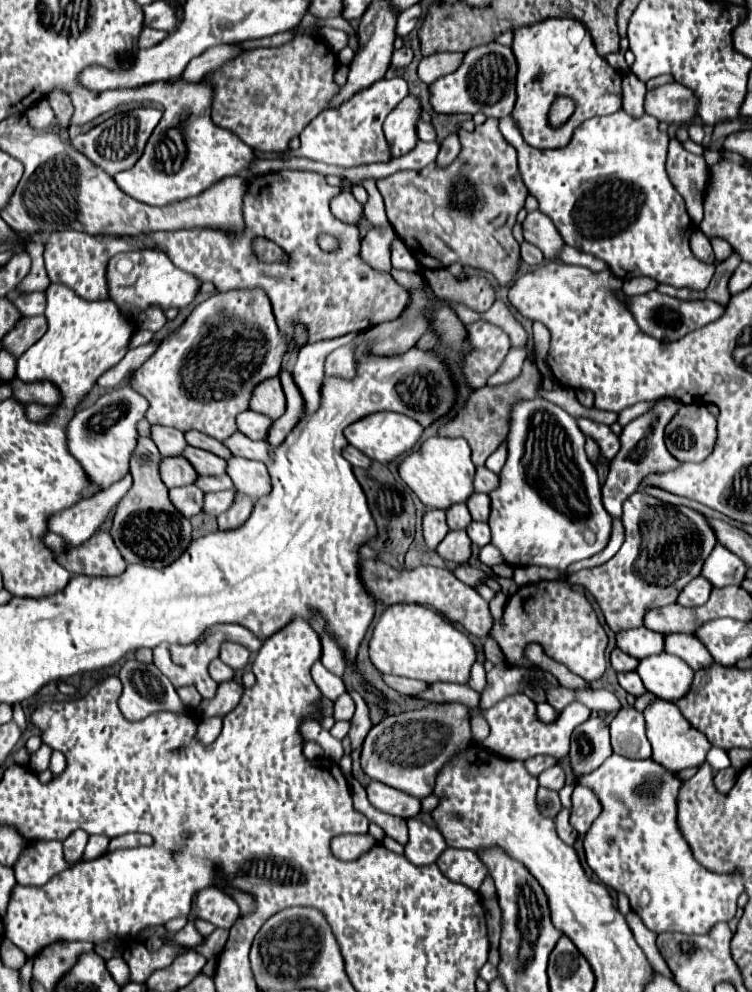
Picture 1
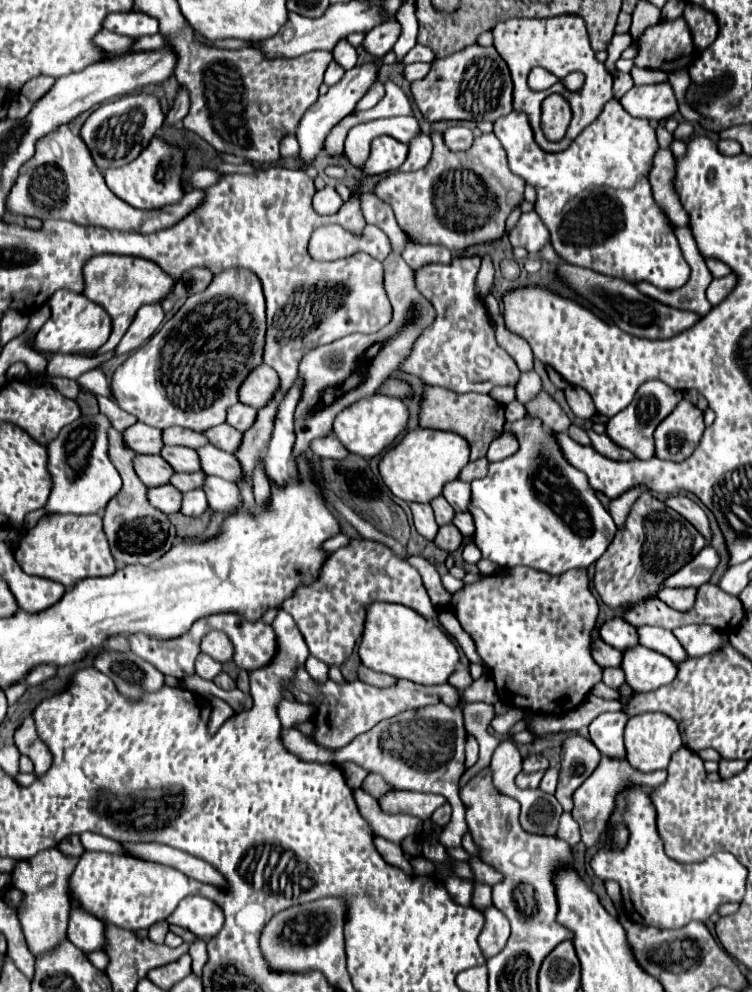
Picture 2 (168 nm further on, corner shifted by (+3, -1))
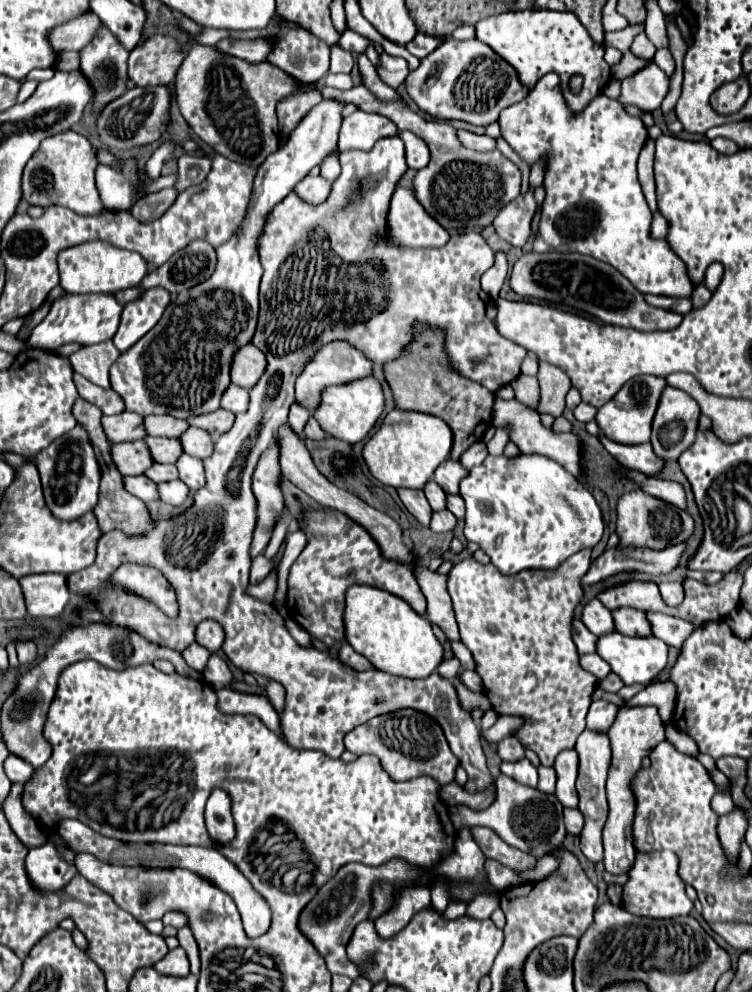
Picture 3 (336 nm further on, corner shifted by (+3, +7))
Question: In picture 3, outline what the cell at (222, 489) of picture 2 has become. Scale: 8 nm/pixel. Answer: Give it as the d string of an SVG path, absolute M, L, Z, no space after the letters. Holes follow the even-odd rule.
M182 454L182 456L178 458L176 466L178 466L178 472L180 472L180 480L182 480L184 484L188 484L192 492L204 488L206 476L204 476L204 464L202 464L202 460L196 460L194 456Z

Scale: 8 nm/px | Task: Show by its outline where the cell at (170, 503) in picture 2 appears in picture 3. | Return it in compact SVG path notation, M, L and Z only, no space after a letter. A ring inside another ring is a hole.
M144 474L142 476L126 476L124 478L124 486L126 486L128 492L132 492L134 496L138 496L144 502L160 500L160 496L156 492L158 484L152 482L152 480L148 480L148 476L144 476Z

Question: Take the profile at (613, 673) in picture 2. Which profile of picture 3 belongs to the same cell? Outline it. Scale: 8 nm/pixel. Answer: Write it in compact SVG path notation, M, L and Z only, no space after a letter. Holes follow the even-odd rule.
M584 654L584 656L580 656L580 664L582 664L584 670L592 672L598 680L604 680L610 674L608 662L604 658L600 658L598 654Z

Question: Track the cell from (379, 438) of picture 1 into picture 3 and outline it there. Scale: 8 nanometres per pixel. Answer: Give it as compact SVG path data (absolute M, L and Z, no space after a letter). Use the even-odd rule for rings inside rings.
M368 376L368 378L356 380L352 384L326 388L322 392L322 404L316 410L314 418L320 422L322 430L328 436L344 440L348 444L356 444L356 442L364 440L368 436L368 432L376 426L378 418L384 412L384 404L386 404L386 400L384 400L382 384L374 376Z

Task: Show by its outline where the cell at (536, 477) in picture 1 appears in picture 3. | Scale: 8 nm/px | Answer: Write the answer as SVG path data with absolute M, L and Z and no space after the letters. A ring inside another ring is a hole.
M488 456L460 482L460 496L466 502L464 536L470 542L476 542L490 556L492 564L504 574L516 574L526 568L558 568L564 564L564 560L568 560L568 556L584 548L592 550L604 534L604 518L594 496L584 488L580 480L576 480L566 468L548 456Z

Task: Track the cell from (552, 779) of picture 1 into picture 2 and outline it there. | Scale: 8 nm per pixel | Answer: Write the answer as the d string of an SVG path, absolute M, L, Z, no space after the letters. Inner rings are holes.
M548 768L542 782L540 782L540 790L548 792L548 794L554 794L556 792L556 784L558 784L558 770L554 768Z

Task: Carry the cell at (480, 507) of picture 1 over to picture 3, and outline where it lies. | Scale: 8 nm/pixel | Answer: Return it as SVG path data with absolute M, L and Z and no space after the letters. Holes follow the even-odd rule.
M448 460L446 464L440 464L434 472L434 482L446 492L446 494L458 494L458 484L460 480L468 474L468 470L458 464L458 462L452 462Z

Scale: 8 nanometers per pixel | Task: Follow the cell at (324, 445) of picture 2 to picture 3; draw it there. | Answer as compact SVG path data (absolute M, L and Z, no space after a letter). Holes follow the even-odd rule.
M314 418L308 420L304 432L306 432L306 438L312 438L312 440L324 440L326 438L326 432L320 428L320 424L316 424Z

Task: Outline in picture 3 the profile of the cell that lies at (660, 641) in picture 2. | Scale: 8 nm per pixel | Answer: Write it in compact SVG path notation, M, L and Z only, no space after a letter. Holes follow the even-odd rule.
M618 608L612 612L616 632L622 632L626 636L652 636L652 624L648 624L648 618L644 612L634 608Z

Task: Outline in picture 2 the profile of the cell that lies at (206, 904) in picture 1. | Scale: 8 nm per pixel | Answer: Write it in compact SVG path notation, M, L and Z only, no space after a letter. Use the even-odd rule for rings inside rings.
M188 896L166 918L166 922L190 930L196 938L212 938L216 932L220 932L224 914L220 912L218 904L200 896Z

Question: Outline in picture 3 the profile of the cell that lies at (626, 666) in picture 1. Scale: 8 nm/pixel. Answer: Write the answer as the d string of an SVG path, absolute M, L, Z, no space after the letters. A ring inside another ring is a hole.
M580 610L574 616L574 642L578 646L580 654L594 654L596 652L596 640L598 636L594 636L592 632L588 632L588 628L584 626L584 622L580 620Z

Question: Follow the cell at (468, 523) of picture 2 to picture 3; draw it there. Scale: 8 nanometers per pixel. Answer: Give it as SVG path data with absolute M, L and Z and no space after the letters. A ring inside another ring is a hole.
M448 496L446 508L448 508L458 520L464 518L464 500L462 500L462 496Z

